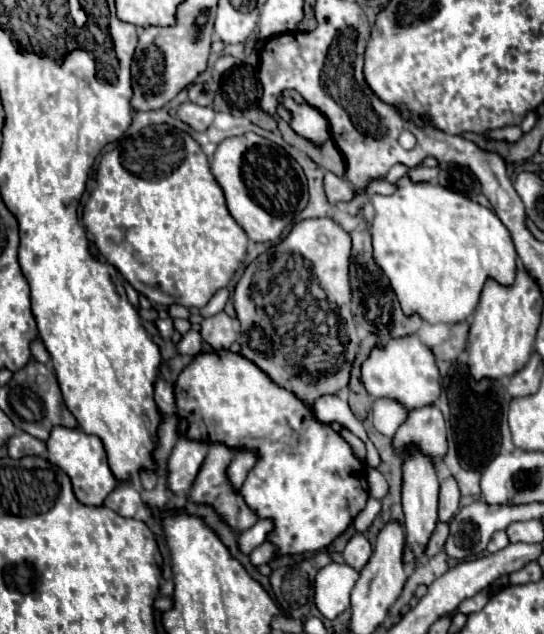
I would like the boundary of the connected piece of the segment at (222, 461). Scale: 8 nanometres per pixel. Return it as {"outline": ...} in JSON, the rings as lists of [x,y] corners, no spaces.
{"outline":[[[211,444],[209,452],[207,452],[207,458],[205,458],[205,462],[203,462],[203,466],[201,466],[201,470],[199,470],[199,474],[197,474],[191,490],[189,490],[189,494],[187,494],[187,498],[191,502],[195,502],[195,504],[207,504],[207,506],[215,508],[215,512],[219,514],[219,518],[233,532],[241,534],[243,530],[249,530],[257,522],[257,516],[247,508],[247,504],[243,502],[243,498],[229,488],[229,482],[225,478],[225,468],[227,468],[227,464],[231,462],[231,458],[235,454],[237,454],[237,450],[231,450],[231,448],[223,446],[223,444]]]}

